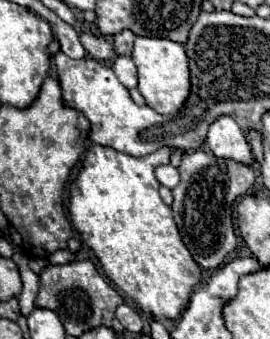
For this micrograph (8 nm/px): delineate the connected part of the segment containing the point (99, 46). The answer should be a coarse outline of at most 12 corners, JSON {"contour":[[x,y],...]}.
{"contour":[[80,34],[88,56],[114,60],[112,42],[102,36]]}

